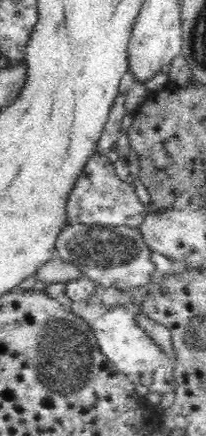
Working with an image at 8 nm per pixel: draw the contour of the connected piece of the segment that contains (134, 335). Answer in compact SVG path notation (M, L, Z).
M122 305L112 306L92 323L92 327L104 355L118 367L119 371L128 376L133 384L140 383L148 387L149 393L158 393L161 396L174 390L173 359L138 325L133 309Z

